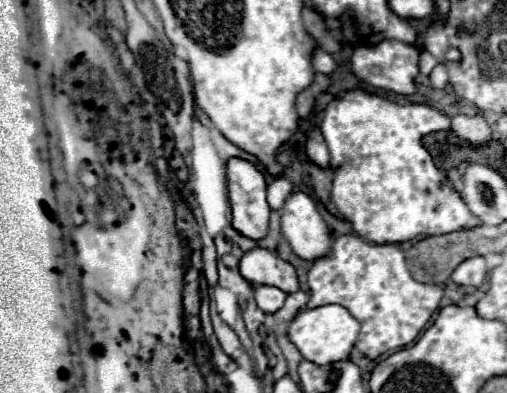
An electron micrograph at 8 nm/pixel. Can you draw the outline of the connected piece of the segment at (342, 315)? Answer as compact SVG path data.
M321 305L321 307L303 307L289 325L289 337L303 355L303 359L327 365L331 361L341 361L349 357L349 351L357 339L359 333L359 321L341 305Z

